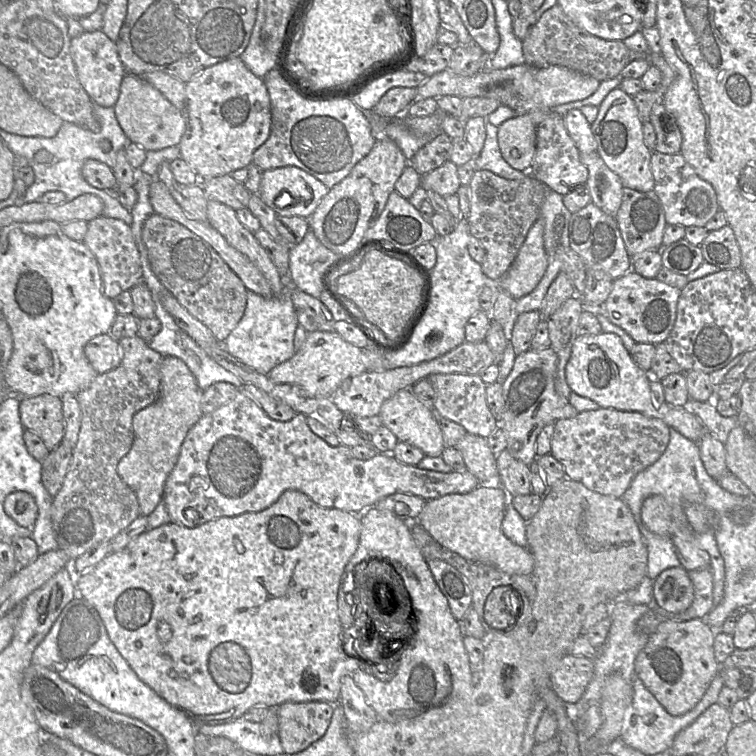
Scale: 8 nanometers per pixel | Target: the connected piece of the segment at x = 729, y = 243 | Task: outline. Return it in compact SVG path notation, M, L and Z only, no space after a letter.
M729 225L708 232L707 237L699 246L704 262L714 265L720 270L741 267L741 251Z

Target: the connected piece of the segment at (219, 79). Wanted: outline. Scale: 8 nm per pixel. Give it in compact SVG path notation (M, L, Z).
M240 57L232 58L204 69L185 84L185 132L179 143L181 159L198 175L200 180L230 175L248 167L253 153L269 137L271 131L271 104L262 78L254 75Z

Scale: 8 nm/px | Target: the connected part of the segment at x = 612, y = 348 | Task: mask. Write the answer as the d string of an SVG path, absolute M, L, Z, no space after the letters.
M614 333L578 335L572 345L565 376L572 392L593 400L602 408L635 411L658 418L697 444L707 431L703 423L684 406L673 406L666 402L660 405L653 402L650 374L638 367L620 337Z

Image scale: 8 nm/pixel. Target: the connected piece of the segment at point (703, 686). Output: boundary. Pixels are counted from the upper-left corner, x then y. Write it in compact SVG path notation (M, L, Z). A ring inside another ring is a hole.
M705 619L662 620L635 660L635 673L672 716L682 716L702 699L720 664L714 655L716 631Z

